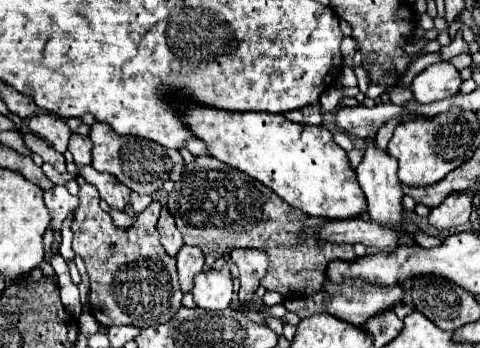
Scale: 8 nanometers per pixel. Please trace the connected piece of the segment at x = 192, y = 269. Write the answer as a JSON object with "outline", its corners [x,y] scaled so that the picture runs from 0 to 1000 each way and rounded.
{"outline":[[[394,704],[377,710],[377,721],[369,727],[369,779],[373,779],[373,813],[381,842],[398,836],[402,796],[423,779],[423,756],[427,739],[415,710],[394,710]]]}

